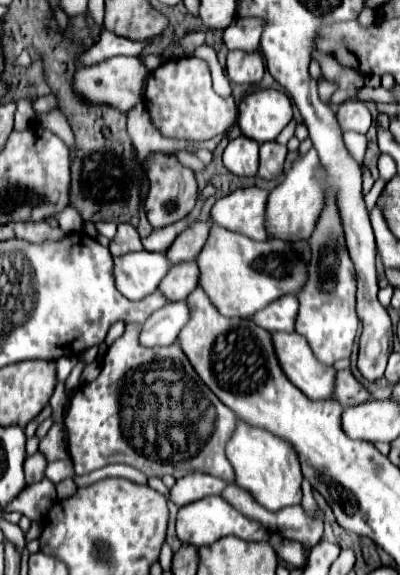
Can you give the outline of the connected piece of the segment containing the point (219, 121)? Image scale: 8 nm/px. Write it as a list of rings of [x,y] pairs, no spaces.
[[[198,57],[170,59],[148,75],[148,87],[144,95],[146,109],[150,113],[152,125],[164,137],[178,139],[196,139],[206,141],[220,133],[230,131],[236,121],[238,109],[234,97],[220,97],[212,89],[212,77],[206,61]]]

